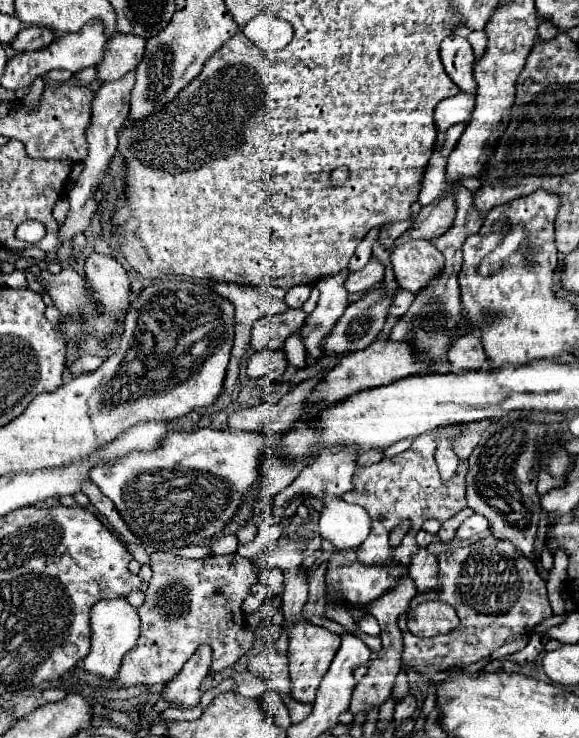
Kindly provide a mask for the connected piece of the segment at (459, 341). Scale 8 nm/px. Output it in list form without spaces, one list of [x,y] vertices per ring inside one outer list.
[[[466,334],[456,338],[448,350],[448,362],[456,370],[472,370],[486,366],[488,358],[484,354],[478,334]]]

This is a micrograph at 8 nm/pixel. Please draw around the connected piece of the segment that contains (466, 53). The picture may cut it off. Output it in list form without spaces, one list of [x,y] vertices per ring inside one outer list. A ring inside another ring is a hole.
[[[448,36],[440,46],[440,58],[446,74],[460,88],[460,92],[474,94],[476,80],[472,76],[474,54],[472,54],[470,42],[462,36]]]

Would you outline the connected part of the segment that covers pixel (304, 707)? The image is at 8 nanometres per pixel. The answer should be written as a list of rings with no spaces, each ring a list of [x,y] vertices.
[[[282,698],[282,700],[290,710],[292,722],[300,722],[300,720],[304,720],[304,716],[308,716],[312,712],[312,704],[302,704],[302,702],[296,702],[294,698]]]

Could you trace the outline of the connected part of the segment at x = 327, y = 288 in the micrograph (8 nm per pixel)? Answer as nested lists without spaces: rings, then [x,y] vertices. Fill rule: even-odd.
[[[340,270],[332,276],[324,276],[316,280],[316,288],[320,290],[320,300],[312,314],[306,316],[304,324],[300,326],[298,334],[306,346],[306,350],[320,358],[320,342],[328,330],[336,324],[340,314],[344,314],[348,306],[348,292],[344,290],[344,278],[348,276],[348,270]]]

